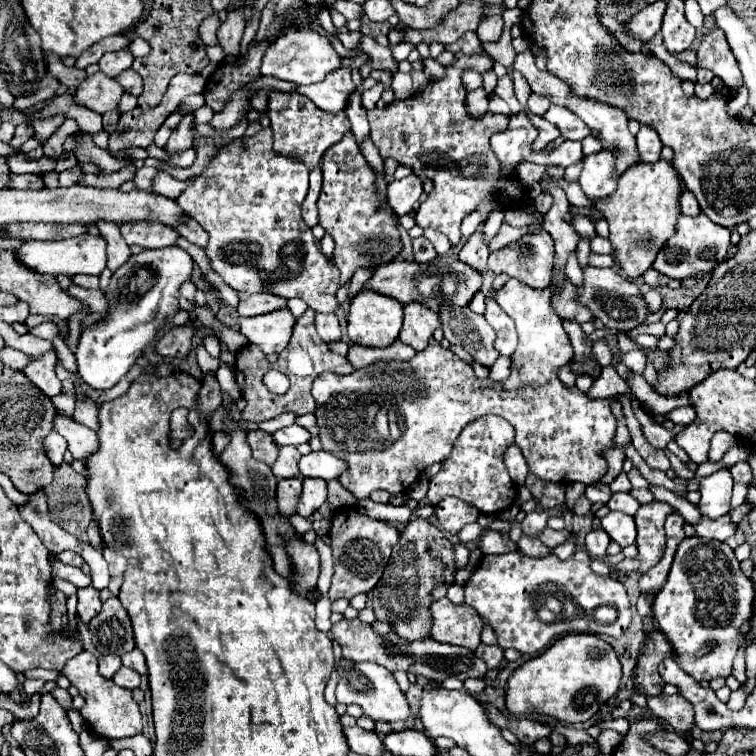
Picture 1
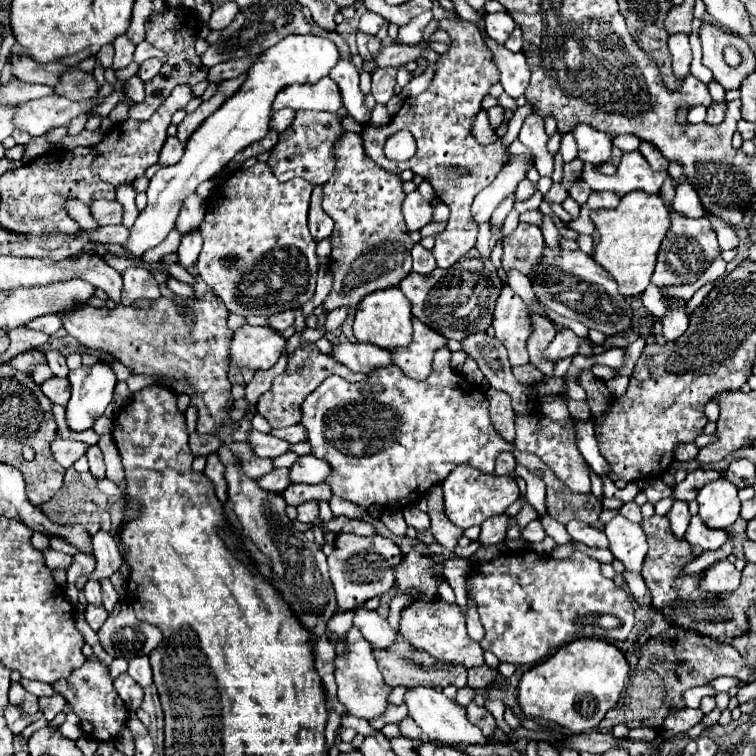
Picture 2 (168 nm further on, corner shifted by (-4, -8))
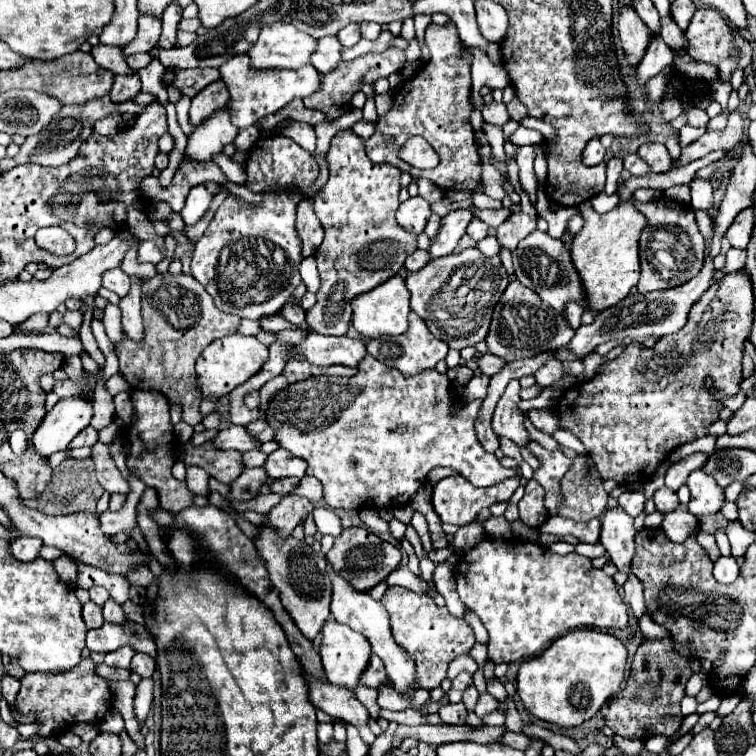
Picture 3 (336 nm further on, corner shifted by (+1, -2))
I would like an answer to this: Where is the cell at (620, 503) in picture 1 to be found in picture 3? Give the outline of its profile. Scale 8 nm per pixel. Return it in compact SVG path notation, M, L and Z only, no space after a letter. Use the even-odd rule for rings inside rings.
M623 492L619 496L619 506L629 514L629 516L639 516L643 512L643 506L645 506L645 496L641 492Z

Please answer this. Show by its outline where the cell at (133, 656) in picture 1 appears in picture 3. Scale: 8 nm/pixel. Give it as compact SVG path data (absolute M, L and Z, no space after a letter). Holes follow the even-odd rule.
M135 654L131 660L131 672L137 672L141 678L149 678L155 672L155 660L149 654Z

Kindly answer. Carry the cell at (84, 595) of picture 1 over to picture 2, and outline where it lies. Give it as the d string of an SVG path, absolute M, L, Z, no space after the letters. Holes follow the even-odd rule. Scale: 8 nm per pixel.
M88 604L88 608L86 608L84 616L86 616L86 622L92 626L92 630L98 630L98 628L104 624L104 620L108 618L108 612L104 610L104 606Z

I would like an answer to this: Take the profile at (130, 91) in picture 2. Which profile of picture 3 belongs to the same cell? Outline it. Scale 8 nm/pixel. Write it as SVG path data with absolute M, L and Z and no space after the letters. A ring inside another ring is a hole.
M137 74L133 76L115 76L115 84L109 92L109 98L113 102L125 102L135 98L141 92L141 80Z

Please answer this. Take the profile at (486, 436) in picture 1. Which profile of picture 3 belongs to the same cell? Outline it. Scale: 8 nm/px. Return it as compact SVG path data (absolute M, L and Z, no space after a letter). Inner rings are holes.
M451 476L451 478L443 478L435 484L433 488L433 494L431 494L431 504L437 512L437 516L441 518L441 522L447 522L447 524L457 524L457 526L463 526L463 524L469 524L473 522L473 518L483 510L483 508L489 508L491 504L497 504L497 502L509 502L509 498L513 496L513 492L519 488L519 478L509 478L501 484L495 484L495 486L489 486L489 488L477 488L473 486L471 482L467 482L463 476Z

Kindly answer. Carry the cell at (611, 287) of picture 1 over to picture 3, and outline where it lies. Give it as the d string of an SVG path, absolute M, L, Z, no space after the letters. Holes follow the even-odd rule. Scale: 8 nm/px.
M533 230L527 238L523 238L523 242L519 242L519 246L513 250L513 270L515 278L523 286L535 290L541 296L541 300L555 310L565 310L567 300L583 304L583 288L579 284L581 278L575 266L571 264L569 248L565 246L565 242L551 238L547 232Z

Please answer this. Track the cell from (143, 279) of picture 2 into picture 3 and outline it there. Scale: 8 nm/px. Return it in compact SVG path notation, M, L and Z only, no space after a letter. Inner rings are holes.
M133 278L131 280L131 292L121 298L119 308L123 312L123 332L139 342L143 340L143 320L141 320L141 280Z

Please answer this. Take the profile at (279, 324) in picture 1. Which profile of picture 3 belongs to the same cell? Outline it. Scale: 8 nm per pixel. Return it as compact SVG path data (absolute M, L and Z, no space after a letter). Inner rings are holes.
M231 334L215 340L211 346L203 350L203 354L197 360L195 372L197 372L197 390L203 398L219 400L221 396L233 392L239 384L247 382L251 376L255 376L263 362L267 360L269 350L265 344L261 344L255 336L243 336L243 334Z

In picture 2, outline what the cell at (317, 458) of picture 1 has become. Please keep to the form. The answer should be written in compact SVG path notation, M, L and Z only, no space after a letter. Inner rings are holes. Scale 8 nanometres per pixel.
M300 456L298 462L290 468L290 478L292 482L300 484L320 484L328 478L330 464L326 460L320 460L316 456Z

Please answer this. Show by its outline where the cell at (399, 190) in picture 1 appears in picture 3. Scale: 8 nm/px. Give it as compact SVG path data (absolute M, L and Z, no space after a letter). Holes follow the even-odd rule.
M421 196L409 198L397 210L399 226L403 226L407 232L413 232L413 234L421 234L425 230L429 216L431 216L431 206Z

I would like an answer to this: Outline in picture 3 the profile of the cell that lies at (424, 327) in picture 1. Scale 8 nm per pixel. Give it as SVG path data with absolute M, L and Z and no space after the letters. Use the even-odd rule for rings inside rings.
M411 312L409 314L409 328L407 332L403 332L401 336L383 336L383 338L373 338L373 340L367 340L367 354L371 354L373 358L377 358L379 362L391 366L391 368L397 368L403 376L413 376L413 374L419 374L427 368L435 368L439 360L445 360L449 348L443 340L435 338L425 322L415 314Z

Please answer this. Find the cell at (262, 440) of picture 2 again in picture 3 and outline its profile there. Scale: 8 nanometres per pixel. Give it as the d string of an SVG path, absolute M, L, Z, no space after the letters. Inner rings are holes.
M229 426L221 430L213 440L211 440L219 450L237 450L237 452L247 452L247 450L259 450L261 444L255 442L255 438L243 428L243 426Z

